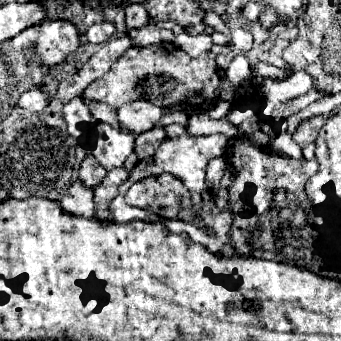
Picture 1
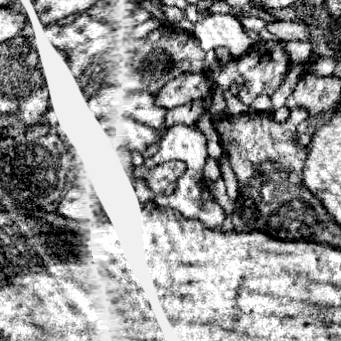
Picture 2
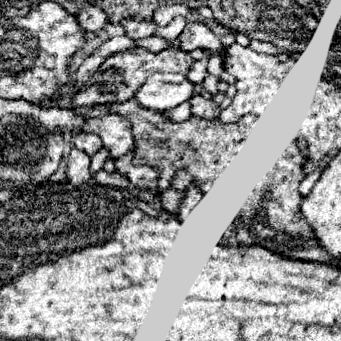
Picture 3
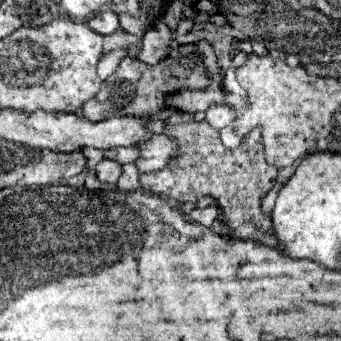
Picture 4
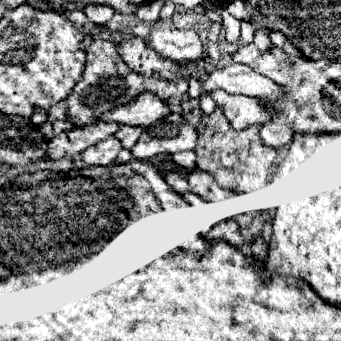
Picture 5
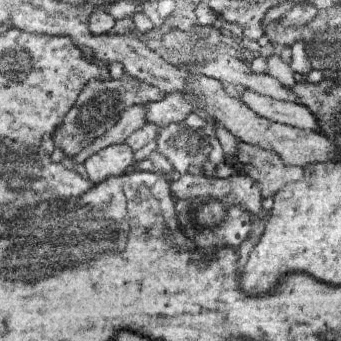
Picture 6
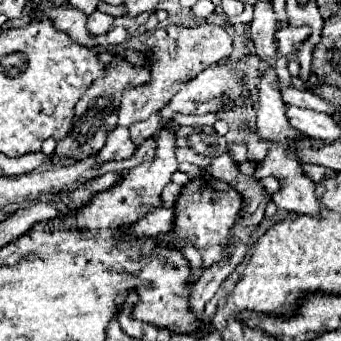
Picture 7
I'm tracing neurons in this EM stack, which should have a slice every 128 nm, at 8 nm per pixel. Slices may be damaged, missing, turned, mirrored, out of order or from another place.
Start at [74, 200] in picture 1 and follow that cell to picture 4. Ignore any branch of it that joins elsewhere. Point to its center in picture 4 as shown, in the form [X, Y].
[108, 172]

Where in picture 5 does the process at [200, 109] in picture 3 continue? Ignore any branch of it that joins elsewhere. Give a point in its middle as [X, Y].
[241, 112]

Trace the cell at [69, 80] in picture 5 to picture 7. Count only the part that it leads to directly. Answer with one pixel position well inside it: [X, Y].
[33, 77]

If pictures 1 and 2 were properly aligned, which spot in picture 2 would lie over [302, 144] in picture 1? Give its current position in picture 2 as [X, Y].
[304, 133]

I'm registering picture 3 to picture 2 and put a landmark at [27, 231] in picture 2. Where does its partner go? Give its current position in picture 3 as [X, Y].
[33, 214]

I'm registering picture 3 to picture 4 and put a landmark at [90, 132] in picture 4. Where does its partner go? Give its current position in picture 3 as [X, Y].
[69, 119]

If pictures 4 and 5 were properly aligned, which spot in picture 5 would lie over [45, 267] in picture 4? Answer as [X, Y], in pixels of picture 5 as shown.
[40, 252]

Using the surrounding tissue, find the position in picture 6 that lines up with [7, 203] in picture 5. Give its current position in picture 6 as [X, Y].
[13, 220]

